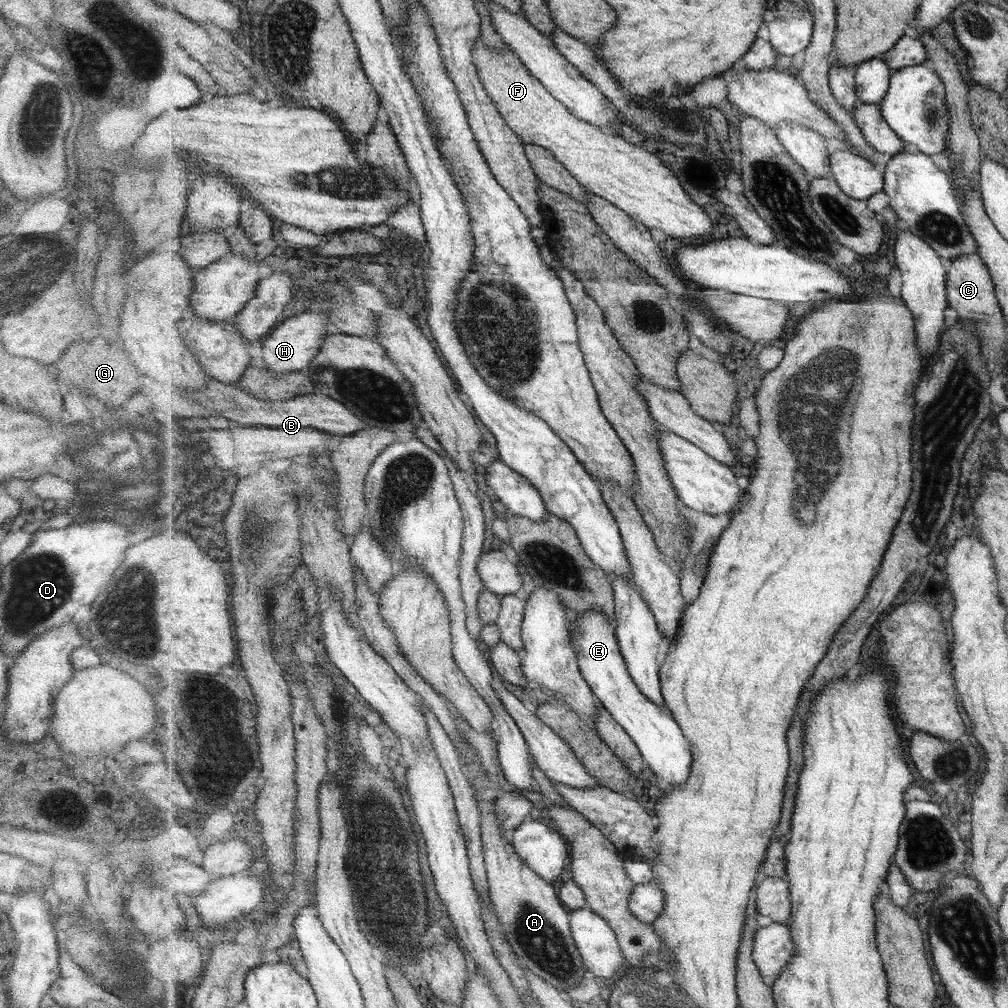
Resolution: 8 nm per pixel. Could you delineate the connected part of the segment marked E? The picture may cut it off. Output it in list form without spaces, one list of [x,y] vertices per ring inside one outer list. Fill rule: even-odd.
[[[597,610],[585,614],[584,617],[578,617],[575,624],[571,624],[573,645],[578,654],[583,678],[587,679],[604,707],[635,741],[650,769],[673,786],[685,784],[694,764],[690,738],[687,738],[682,726],[675,720],[674,714],[666,704],[661,706],[643,694],[631,676],[615,629],[607,620],[607,616]]]

